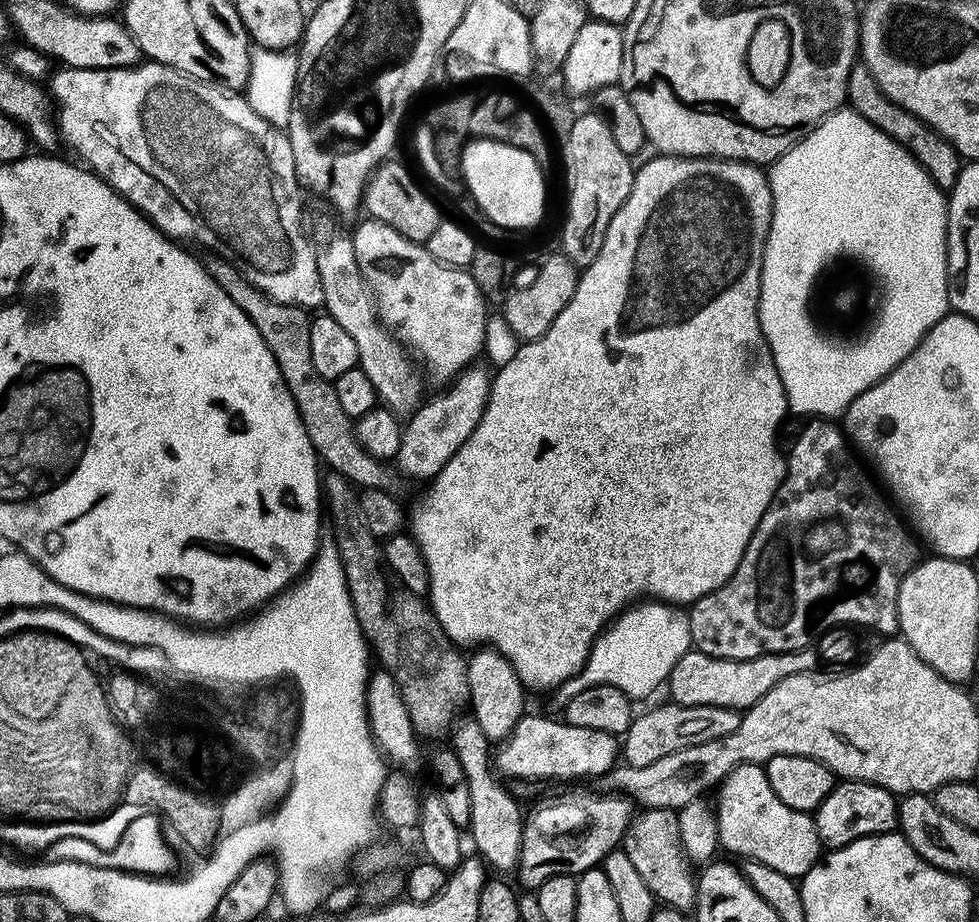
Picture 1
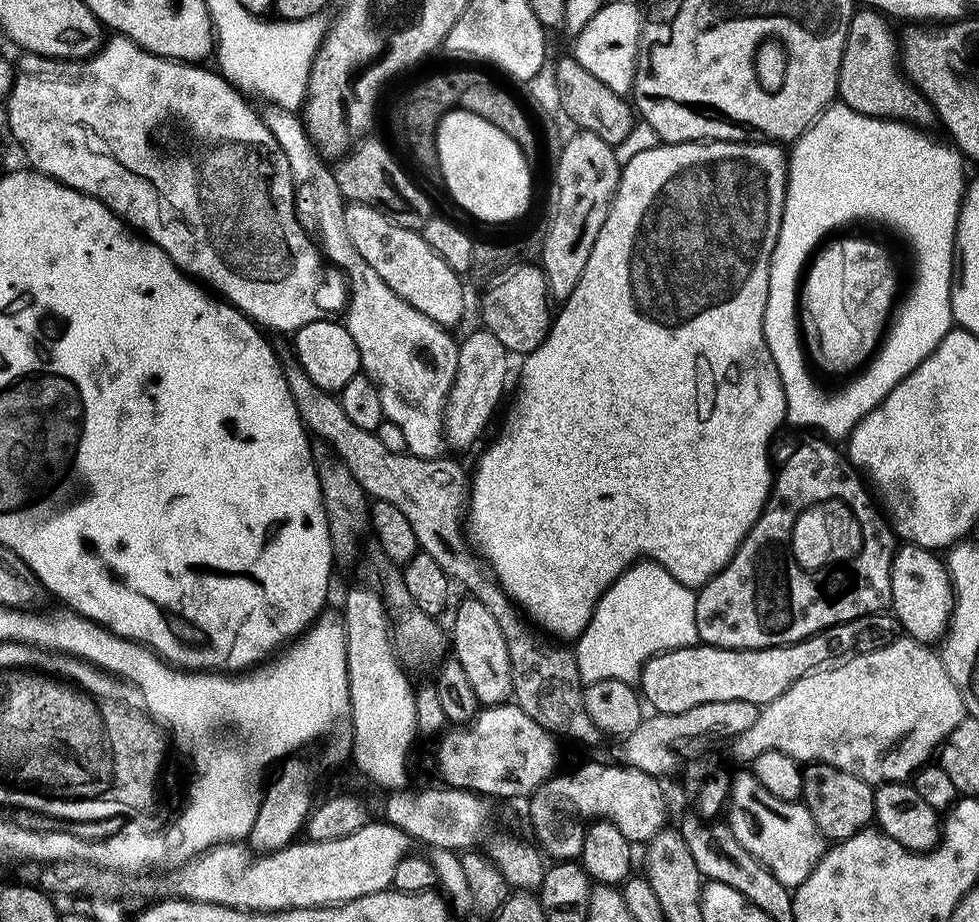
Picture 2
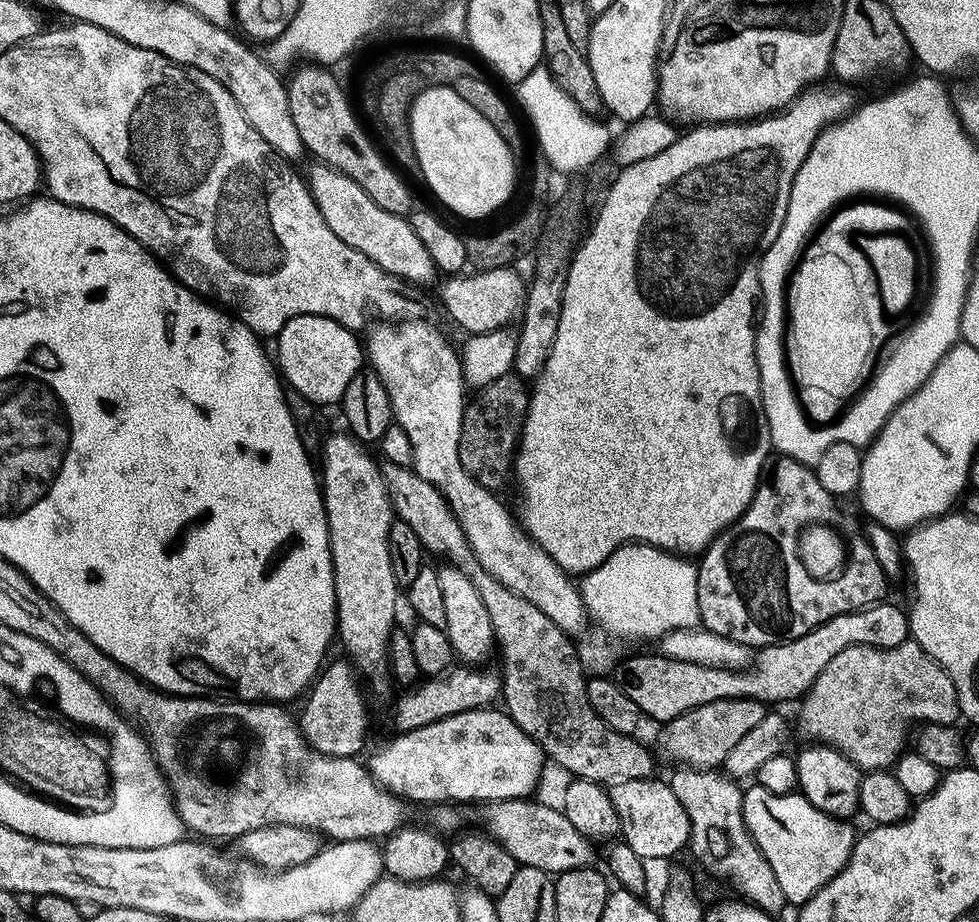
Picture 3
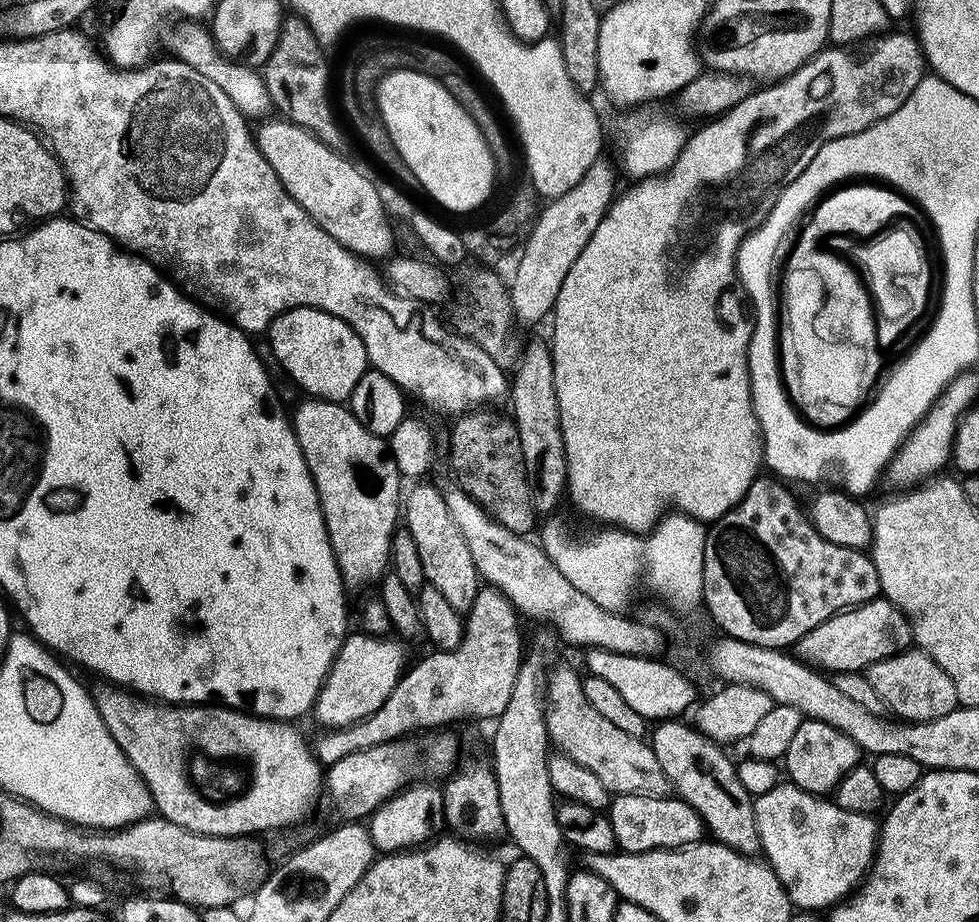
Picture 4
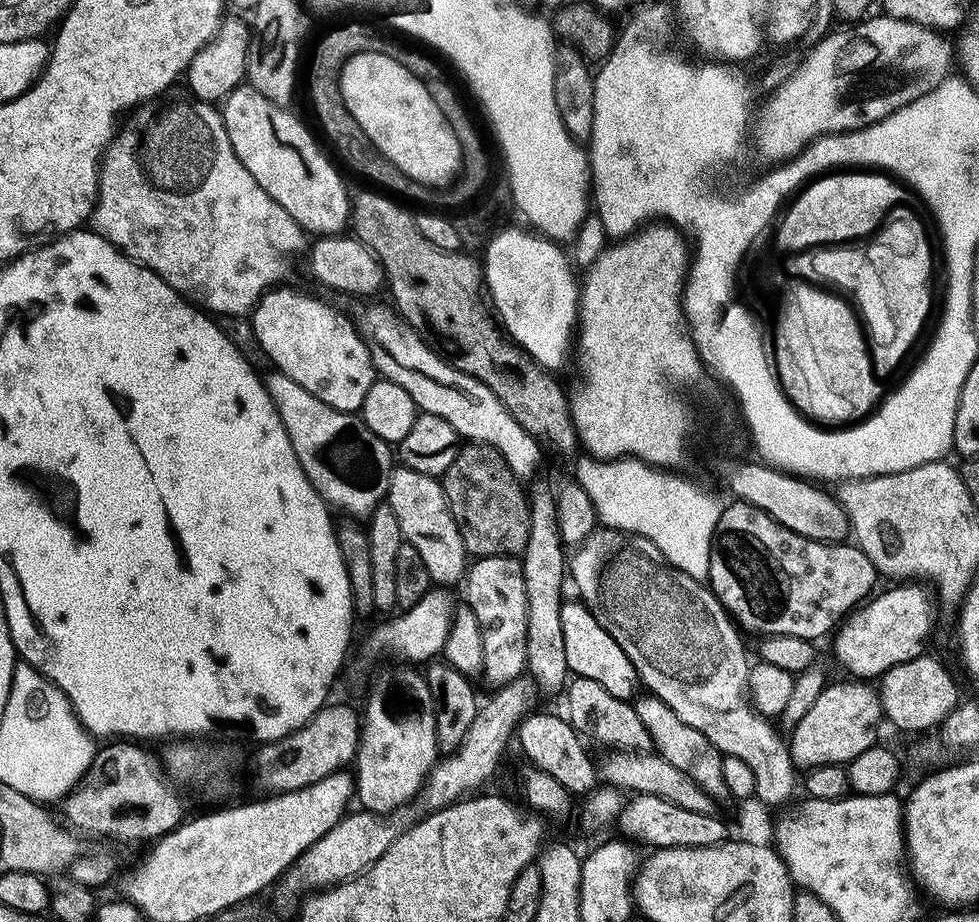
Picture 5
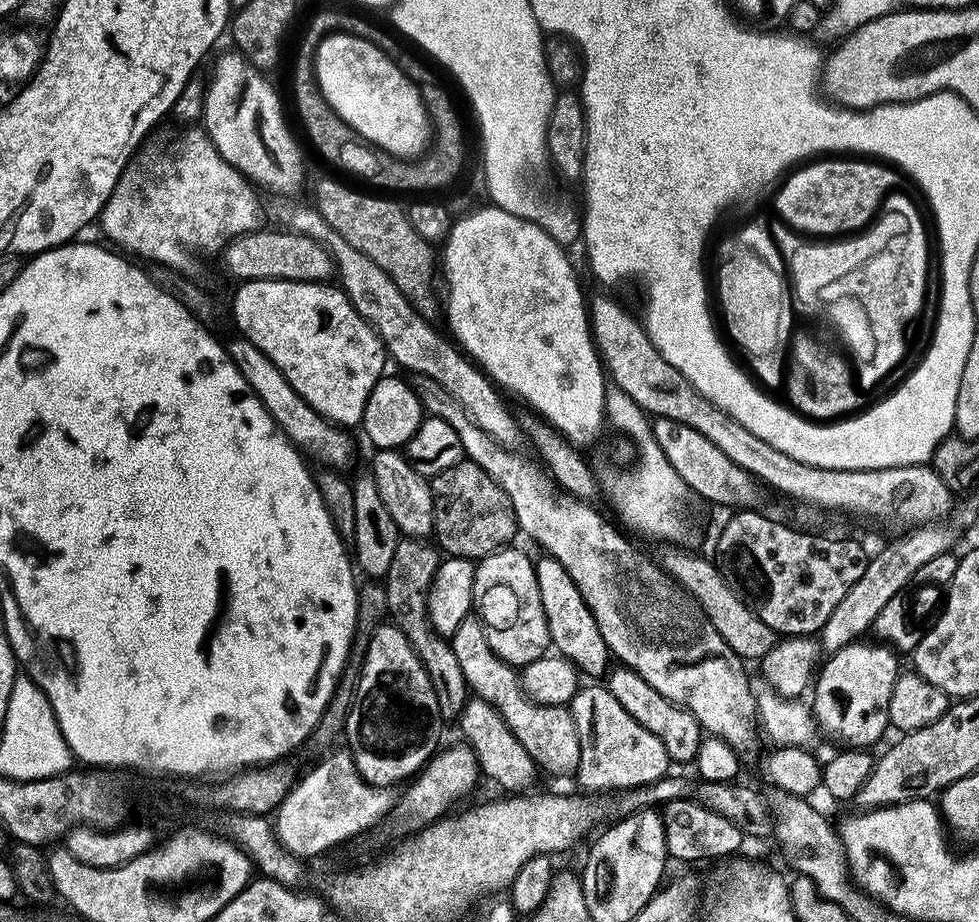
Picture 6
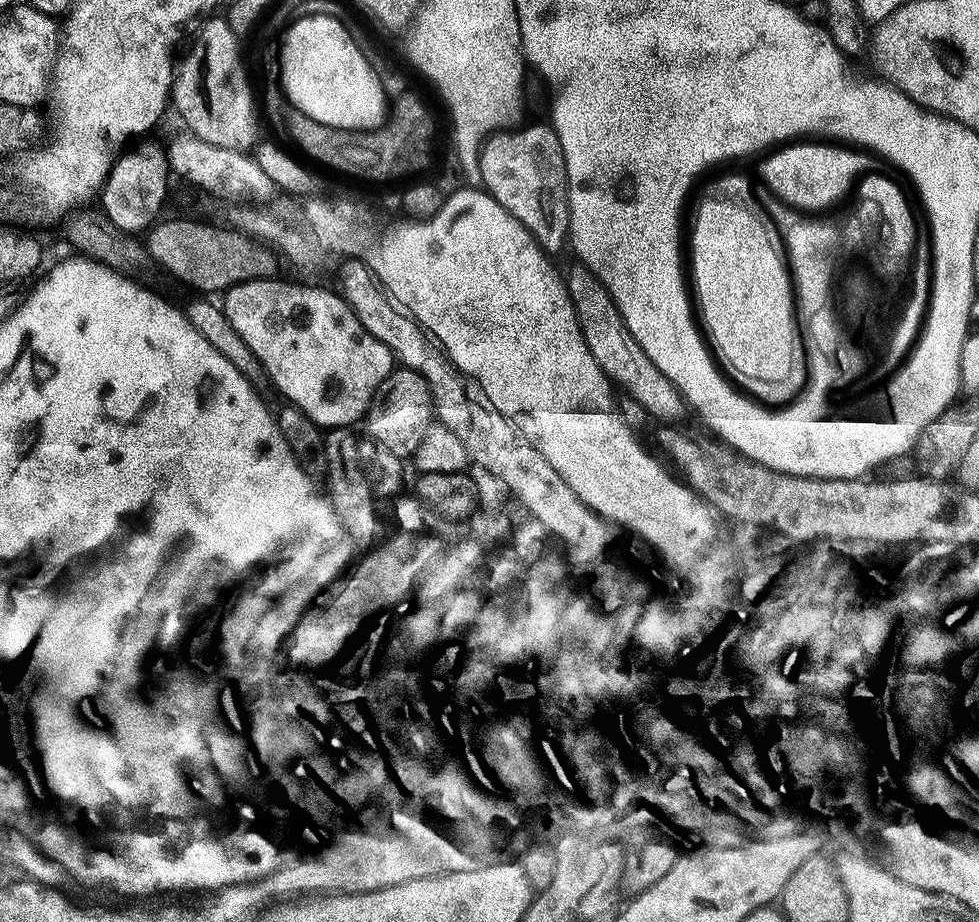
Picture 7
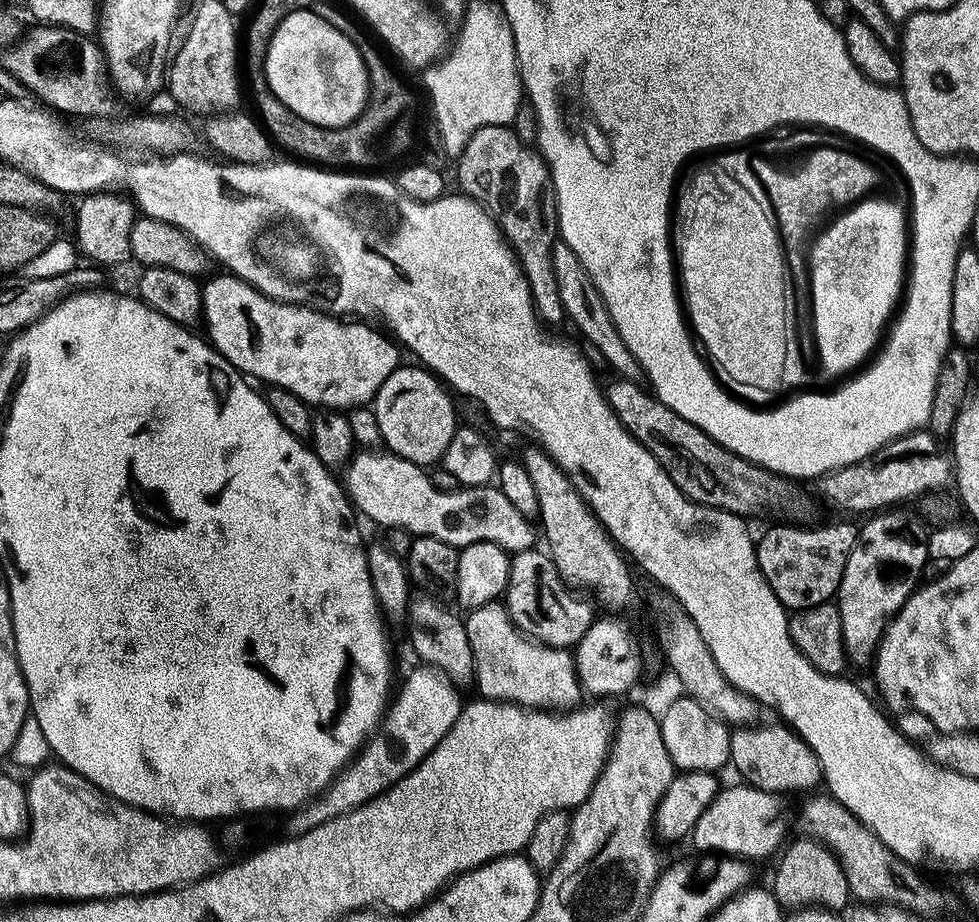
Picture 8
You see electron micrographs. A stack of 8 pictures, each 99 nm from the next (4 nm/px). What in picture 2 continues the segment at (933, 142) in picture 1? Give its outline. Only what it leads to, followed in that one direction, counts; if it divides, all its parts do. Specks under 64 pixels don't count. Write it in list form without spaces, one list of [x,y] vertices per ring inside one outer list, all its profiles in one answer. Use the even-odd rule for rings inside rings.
[[[857,7],[850,18],[842,62],[838,70],[839,103],[863,116],[879,120],[899,120],[921,130],[937,127],[938,117],[932,103],[925,98],[904,75],[898,51],[898,36],[890,25],[889,17],[875,8]]]

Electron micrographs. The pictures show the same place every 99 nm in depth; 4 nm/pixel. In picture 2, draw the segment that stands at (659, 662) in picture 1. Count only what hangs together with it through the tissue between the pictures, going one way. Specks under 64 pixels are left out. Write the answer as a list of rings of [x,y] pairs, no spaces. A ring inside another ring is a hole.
[[[637,561],[623,572],[597,602],[586,630],[574,644],[573,656],[583,685],[598,681],[639,681],[641,671],[650,657],[670,649],[689,648],[699,643],[697,634],[696,592],[678,582],[661,564]]]

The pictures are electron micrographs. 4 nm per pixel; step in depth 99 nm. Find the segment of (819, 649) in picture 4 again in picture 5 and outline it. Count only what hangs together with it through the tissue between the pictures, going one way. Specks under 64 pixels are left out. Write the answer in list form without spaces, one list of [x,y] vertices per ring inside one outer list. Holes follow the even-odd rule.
[[[902,582],[892,587],[850,611],[831,637],[832,652],[849,677],[872,682],[894,666],[925,655],[927,648],[924,647],[932,634],[932,620],[928,617],[931,604],[926,602],[922,606],[926,616],[920,610],[920,600],[928,596],[925,587],[916,582]]]

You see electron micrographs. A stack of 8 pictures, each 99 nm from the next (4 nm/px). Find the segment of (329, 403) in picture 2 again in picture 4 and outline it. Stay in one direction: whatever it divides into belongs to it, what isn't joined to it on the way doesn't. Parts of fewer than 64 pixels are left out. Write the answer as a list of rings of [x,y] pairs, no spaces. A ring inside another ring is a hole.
[[[553,667],[544,688],[544,725],[551,747],[561,756],[568,756],[578,766],[586,766],[606,786],[609,793],[637,792],[643,796],[669,795],[666,770],[654,758],[654,750],[647,739],[618,730],[614,722],[602,718],[584,693],[581,673],[572,668]]]

